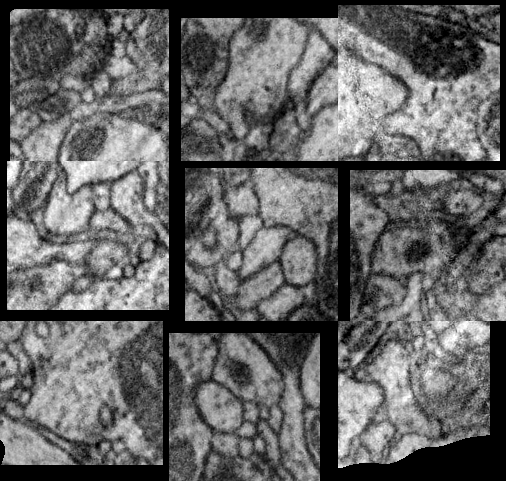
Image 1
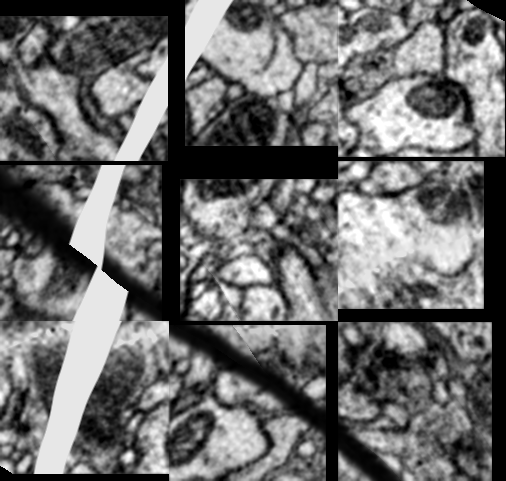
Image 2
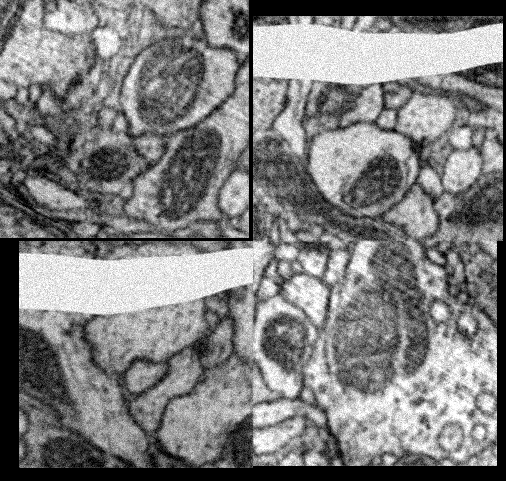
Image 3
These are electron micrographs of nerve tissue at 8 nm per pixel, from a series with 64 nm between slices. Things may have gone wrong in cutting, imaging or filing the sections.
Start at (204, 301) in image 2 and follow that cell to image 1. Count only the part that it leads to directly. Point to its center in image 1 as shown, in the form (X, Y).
(226, 280)

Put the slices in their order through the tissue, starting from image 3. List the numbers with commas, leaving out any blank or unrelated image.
3, 1, 2

